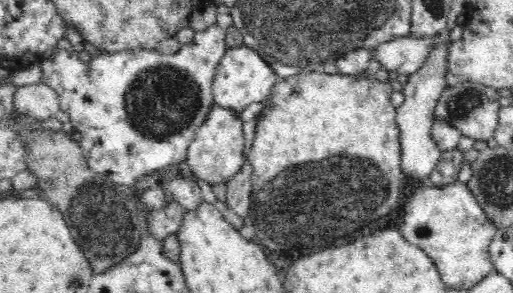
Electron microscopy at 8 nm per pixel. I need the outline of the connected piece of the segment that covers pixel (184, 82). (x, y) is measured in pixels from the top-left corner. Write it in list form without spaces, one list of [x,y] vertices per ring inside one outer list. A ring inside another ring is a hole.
[[[216,24],[195,32],[190,43],[181,44],[179,51],[171,55],[137,49],[132,52],[103,52],[91,61],[83,62],[79,59],[79,52],[70,47],[58,48],[41,61],[41,83],[50,85],[58,94],[60,110],[70,115],[73,128],[81,134],[80,146],[89,169],[115,184],[127,186],[135,193],[137,206],[145,217],[145,229],[148,229],[146,219],[149,210],[141,204],[135,183],[143,175],[186,161],[189,145],[215,105],[212,88],[216,70],[227,53],[226,35],[227,29]]]

